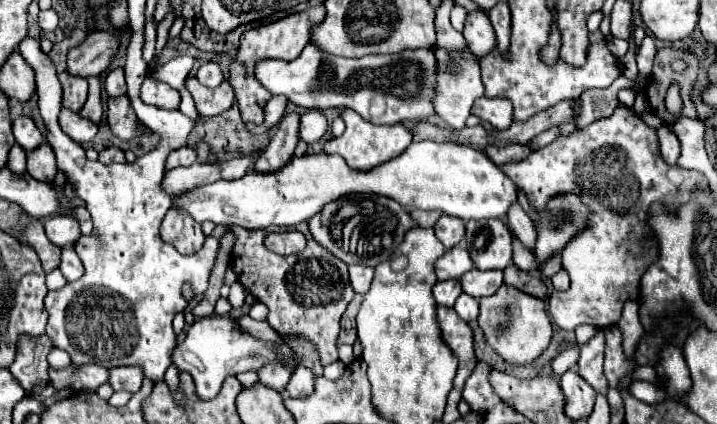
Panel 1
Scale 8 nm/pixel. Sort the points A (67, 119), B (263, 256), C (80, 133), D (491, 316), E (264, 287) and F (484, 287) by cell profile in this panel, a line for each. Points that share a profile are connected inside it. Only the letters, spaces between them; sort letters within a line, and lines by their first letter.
A C
B E
D
F

